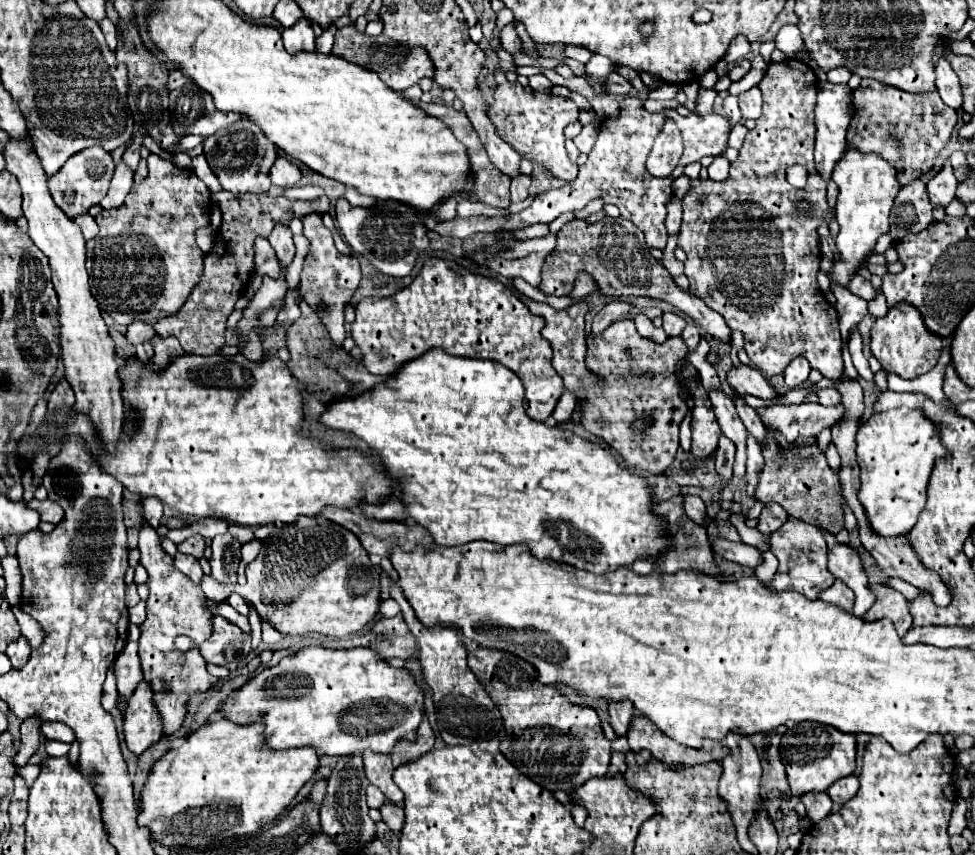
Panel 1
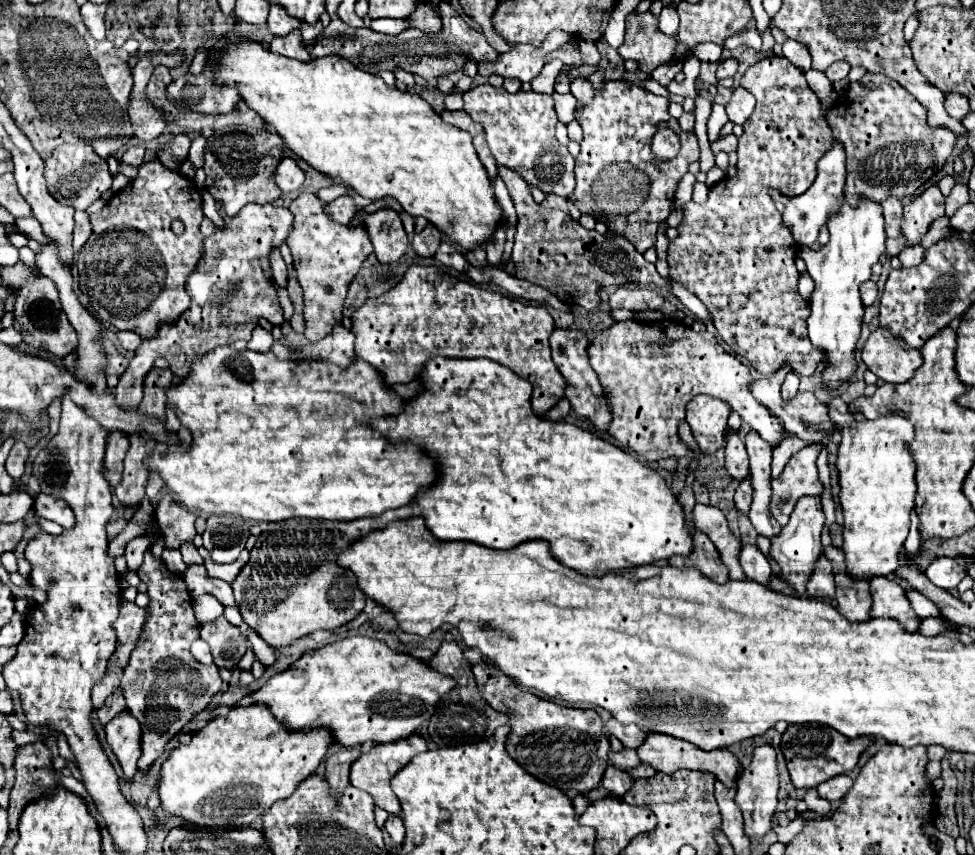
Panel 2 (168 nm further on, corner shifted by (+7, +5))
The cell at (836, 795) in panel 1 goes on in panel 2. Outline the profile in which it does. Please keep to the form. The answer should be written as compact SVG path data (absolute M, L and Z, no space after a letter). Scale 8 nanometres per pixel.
M840 774L840 776L834 776L832 780L826 780L824 784L820 784L816 790L820 792L820 796L824 796L826 800L834 802L834 800L840 800L850 788L852 788L854 780L848 776L848 774Z

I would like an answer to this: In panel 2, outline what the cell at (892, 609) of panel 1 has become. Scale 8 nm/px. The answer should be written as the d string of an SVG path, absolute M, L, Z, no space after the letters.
M874 576L870 580L872 586L872 610L870 616L882 616L882 618L894 618L898 620L908 632L916 632L920 626L920 620L916 616L916 612L912 610L906 592L902 586L898 586L896 582L884 578L884 576Z

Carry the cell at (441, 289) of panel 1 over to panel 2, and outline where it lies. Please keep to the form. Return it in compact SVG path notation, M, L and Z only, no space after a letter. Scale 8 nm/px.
M410 264L410 268L406 270L406 274L402 276L402 280L390 290L386 292L384 296L378 296L378 298L370 298L366 300L364 306L360 306L354 314L352 314L352 332L356 334L356 356L362 358L364 362L372 364L380 376L388 382L388 384L404 384L404 382L410 382L416 378L416 372L420 372L420 364L424 364L424 360L428 360L428 356L456 356L456 358L490 358L498 364L504 364L508 366L512 372L516 372L518 376L522 376L524 380L528 380L532 384L532 410L538 414L538 416L544 416L560 398L564 398L564 388L566 388L566 380L564 376L560 376L558 368L552 364L552 356L550 356L550 344L548 344L548 338L554 330L554 320L552 316L548 314L548 310L544 306L532 306L532 304L526 304L526 302L520 302L520 300L510 300L506 296L502 296L500 292L492 292L492 290L482 290L482 288L476 288L468 282L458 282L452 290L448 288L448 276L438 268L438 266L422 266L422 264Z

